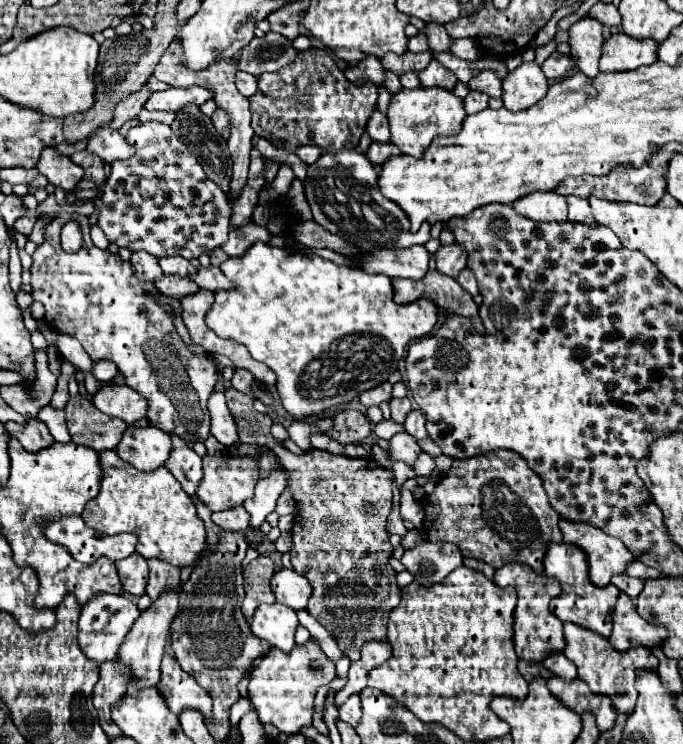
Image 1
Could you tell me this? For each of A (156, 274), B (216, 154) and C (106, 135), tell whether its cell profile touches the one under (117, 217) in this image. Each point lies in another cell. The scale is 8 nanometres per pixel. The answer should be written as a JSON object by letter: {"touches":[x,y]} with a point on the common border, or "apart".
{"A":{"touches":[147,253]},"B":{"touches":[198,161]},"C":{"touches":[128,158]}}

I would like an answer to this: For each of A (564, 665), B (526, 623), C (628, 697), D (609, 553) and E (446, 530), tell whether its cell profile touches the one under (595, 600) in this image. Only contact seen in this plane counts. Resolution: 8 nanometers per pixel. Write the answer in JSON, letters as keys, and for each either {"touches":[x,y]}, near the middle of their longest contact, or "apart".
{"A":"apart","B":{"touches":[555,597]},"C":{"touches":[587,629]},"D":{"touches":[586,563]},"E":{"touches":[546,552]}}

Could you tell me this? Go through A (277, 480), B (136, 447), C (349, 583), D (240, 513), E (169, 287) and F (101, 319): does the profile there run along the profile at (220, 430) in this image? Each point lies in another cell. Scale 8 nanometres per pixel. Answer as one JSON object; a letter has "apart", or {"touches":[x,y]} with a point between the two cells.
{"A":"apart","B":"apart","C":{"touches":[232,415]},"D":"apart","E":"apart","F":{"touches":[209,411]}}

